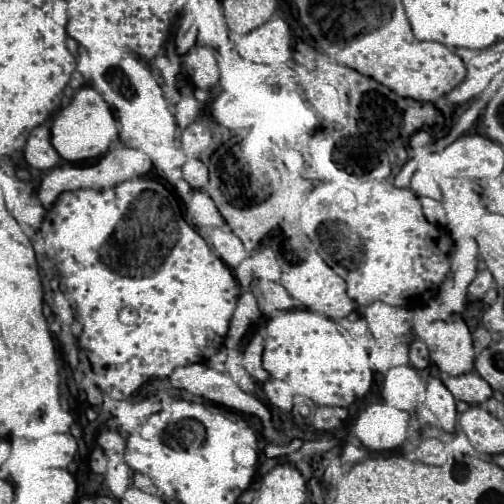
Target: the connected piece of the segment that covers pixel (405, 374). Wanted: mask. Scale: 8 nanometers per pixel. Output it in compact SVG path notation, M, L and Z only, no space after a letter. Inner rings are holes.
M412 366L390 368L384 376L382 398L402 410L410 410L410 408L414 410L420 384L422 384L422 378Z

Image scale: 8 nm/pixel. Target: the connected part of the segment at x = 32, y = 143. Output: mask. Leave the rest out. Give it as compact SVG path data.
M38 126L30 132L30 138L24 148L24 160L38 170L50 170L60 164L60 156L50 142L50 128Z

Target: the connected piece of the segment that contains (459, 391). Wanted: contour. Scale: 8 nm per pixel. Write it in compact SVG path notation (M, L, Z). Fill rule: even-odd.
M466 372L460 376L446 376L442 378L442 382L456 400L464 400L468 404L482 404L492 396L490 384L484 378L480 378L476 372Z

